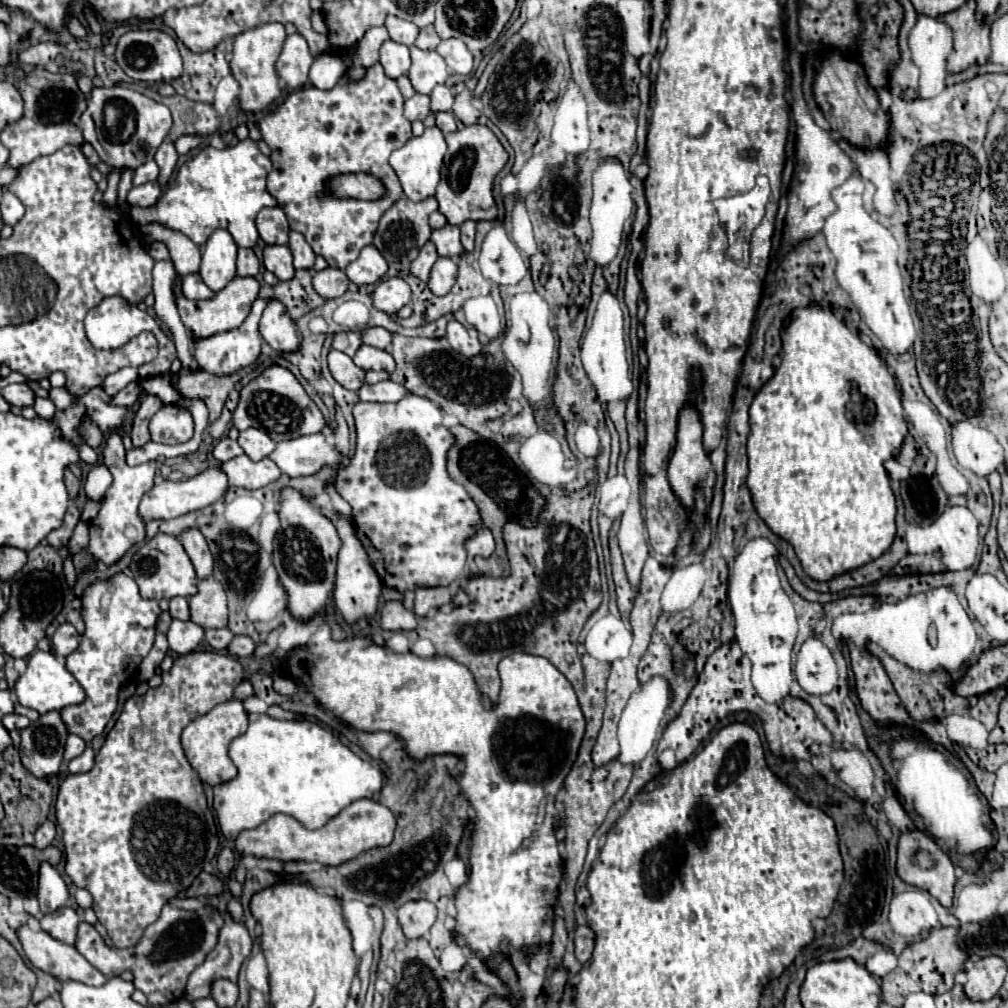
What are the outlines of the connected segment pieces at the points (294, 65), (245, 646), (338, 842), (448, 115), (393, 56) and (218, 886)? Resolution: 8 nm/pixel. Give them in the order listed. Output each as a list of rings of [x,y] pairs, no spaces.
[[[298,32],[290,34],[282,46],[282,52],[276,60],[276,74],[290,88],[302,88],[308,84],[308,70],[314,58],[308,50],[304,36]]]
[[[234,636],[234,640],[228,644],[228,652],[232,656],[250,656],[254,652],[256,644],[250,636]]]
[[[356,800],[318,830],[306,830],[294,818],[286,814],[276,814],[258,828],[240,832],[236,838],[236,850],[238,854],[244,856],[270,858],[280,862],[292,860],[292,862],[320,862],[324,866],[338,866],[342,862],[356,858],[364,850],[390,844],[394,838],[394,828],[396,828],[394,814],[386,806],[374,800]]]
[[[438,112],[436,114],[436,126],[448,134],[448,132],[454,132],[456,130],[456,118],[452,112]]]
[[[386,40],[380,46],[380,64],[384,66],[384,72],[390,78],[398,78],[408,74],[410,70],[410,50],[404,44],[398,44],[394,40]]]
[[[200,872],[200,876],[196,876],[192,886],[186,890],[186,896],[206,896],[206,894],[220,894],[220,892],[222,892],[222,880],[208,872]]]

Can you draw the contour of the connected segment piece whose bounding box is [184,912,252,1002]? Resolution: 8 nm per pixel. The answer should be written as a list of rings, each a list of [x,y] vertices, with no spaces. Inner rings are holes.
[[[224,912],[224,926],[222,926],[222,930],[220,930],[220,940],[218,940],[216,948],[208,954],[206,962],[204,962],[202,966],[198,966],[198,968],[190,974],[184,998],[188,996],[188,1000],[193,1002],[198,1000],[198,998],[210,996],[210,990],[212,990],[210,986],[212,986],[212,982],[214,982],[214,980],[220,980],[220,978],[226,978],[226,980],[236,982],[238,970],[240,970],[242,962],[248,958],[250,950],[252,950],[252,938],[250,938],[246,926],[244,926],[242,922],[236,922],[228,912]]]

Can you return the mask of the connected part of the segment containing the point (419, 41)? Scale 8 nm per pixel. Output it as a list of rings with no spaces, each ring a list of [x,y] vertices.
[[[426,26],[426,28],[420,30],[420,34],[418,34],[414,46],[422,48],[422,50],[434,50],[434,48],[438,46],[438,42],[440,42],[440,36],[436,34],[434,26]]]

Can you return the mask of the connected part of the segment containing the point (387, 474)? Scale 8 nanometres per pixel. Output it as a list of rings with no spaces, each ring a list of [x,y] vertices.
[[[406,394],[404,400],[398,400],[394,404],[382,404],[382,402],[356,402],[354,404],[354,420],[356,420],[356,430],[358,430],[358,444],[356,444],[356,454],[352,456],[350,464],[346,468],[342,468],[336,476],[336,490],[338,494],[352,506],[354,510],[354,528],[358,532],[360,542],[364,544],[366,552],[372,558],[372,564],[382,580],[384,586],[396,588],[398,592],[406,592],[406,590],[416,590],[418,586],[448,586],[464,568],[466,562],[466,550],[464,550],[464,542],[474,534],[476,524],[480,522],[480,514],[478,508],[474,504],[474,500],[468,496],[468,492],[464,490],[462,484],[454,482],[448,472],[446,472],[446,454],[454,444],[454,436],[450,434],[448,428],[444,428],[442,424],[442,412],[440,408],[428,400],[428,398],[420,398],[414,394]]]

